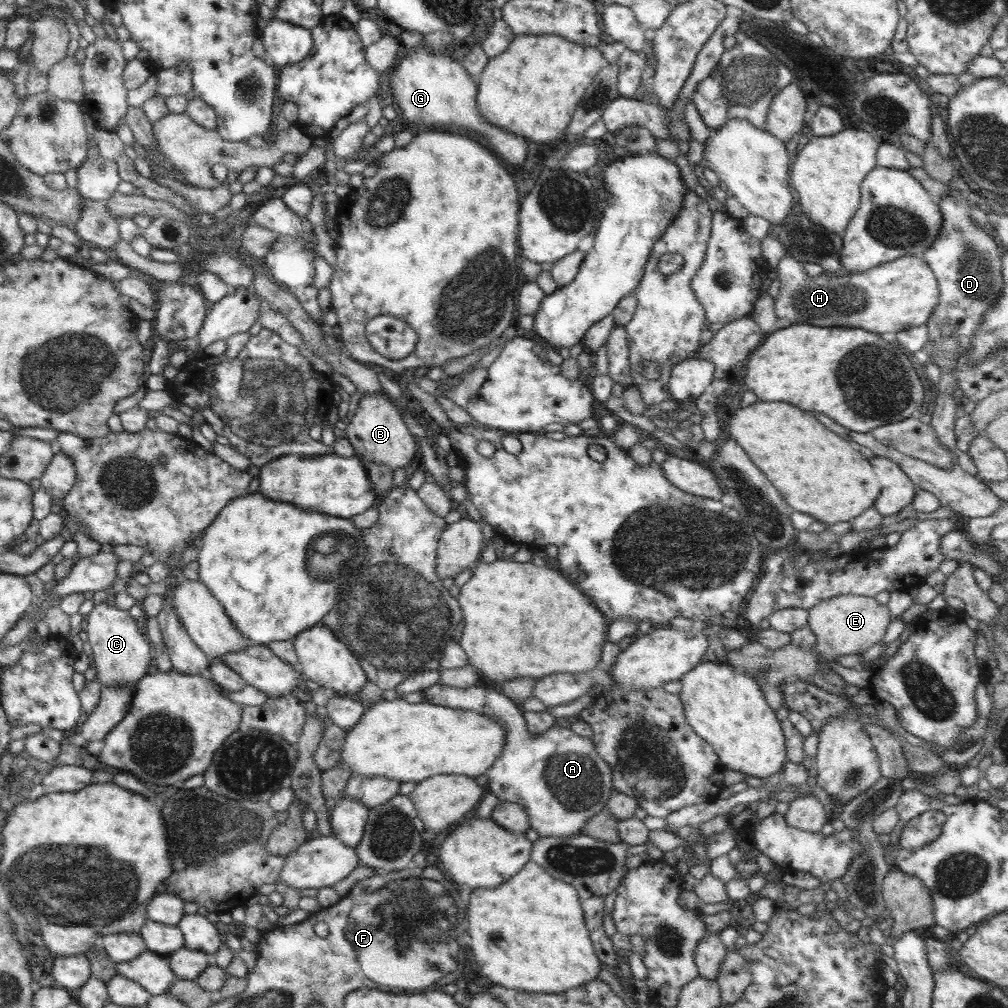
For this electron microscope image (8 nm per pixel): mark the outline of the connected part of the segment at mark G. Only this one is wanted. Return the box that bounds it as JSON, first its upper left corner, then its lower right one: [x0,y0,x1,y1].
[390,45,526,166]

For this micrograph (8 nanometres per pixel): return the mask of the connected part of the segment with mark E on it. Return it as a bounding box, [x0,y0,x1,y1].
[807,595,892,660]

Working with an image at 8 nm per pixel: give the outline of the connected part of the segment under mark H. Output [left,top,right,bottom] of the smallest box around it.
[774,254,940,335]

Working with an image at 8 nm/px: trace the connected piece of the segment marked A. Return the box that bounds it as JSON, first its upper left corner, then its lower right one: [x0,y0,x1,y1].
[422,683,614,837]

